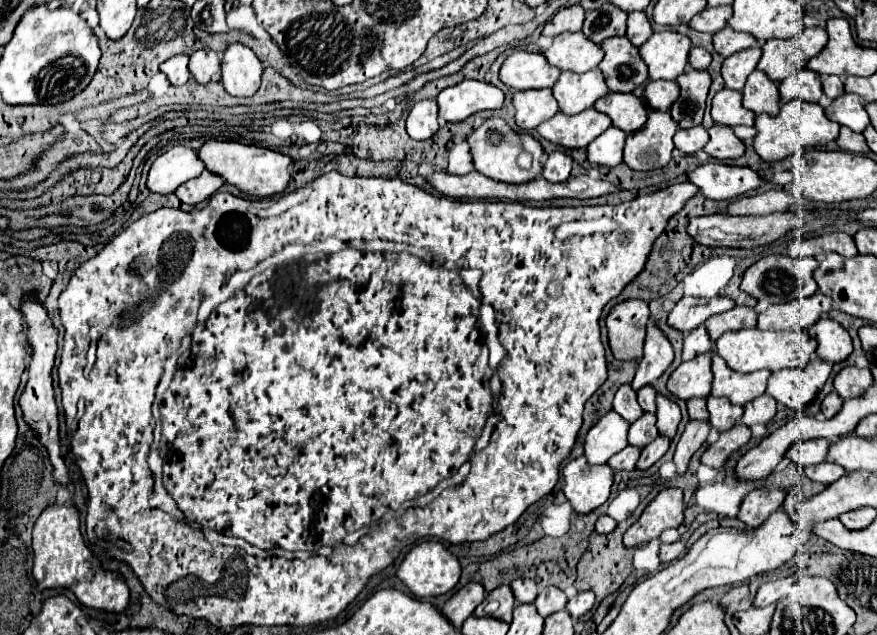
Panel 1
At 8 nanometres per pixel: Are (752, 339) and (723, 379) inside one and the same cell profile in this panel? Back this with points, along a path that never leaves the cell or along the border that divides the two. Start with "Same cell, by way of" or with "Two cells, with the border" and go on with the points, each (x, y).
Two cells, with the border (715, 353), (718, 353), (727, 362), (729, 369), (736, 372), (749, 374), (756, 370), (766, 369), (771, 373)

